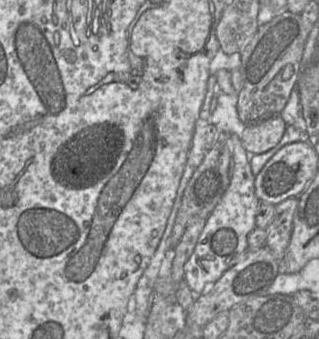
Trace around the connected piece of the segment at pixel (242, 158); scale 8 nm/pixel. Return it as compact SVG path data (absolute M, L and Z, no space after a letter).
M236 134L229 135L228 147L233 160L230 185L220 202L206 219L194 251L184 265L184 281L187 283L188 287L196 293L205 292L208 287L220 279L225 271L236 265L242 259L243 255L248 251L247 237L249 233L256 228L255 219L261 201L255 194L255 175L252 172L249 162L251 156L255 154L250 154L243 148L241 140Z

